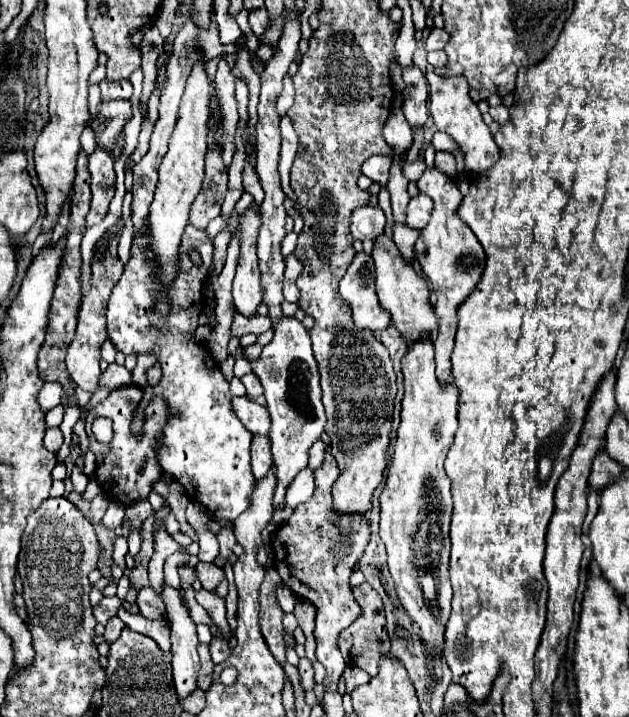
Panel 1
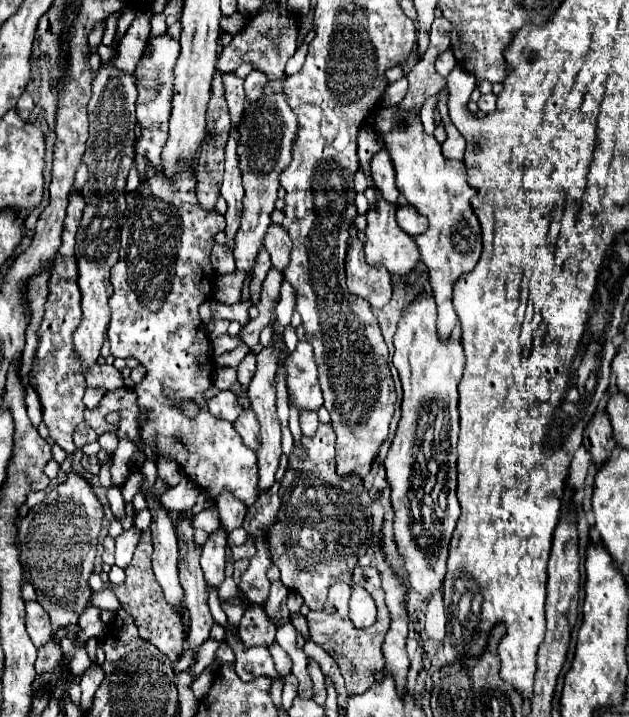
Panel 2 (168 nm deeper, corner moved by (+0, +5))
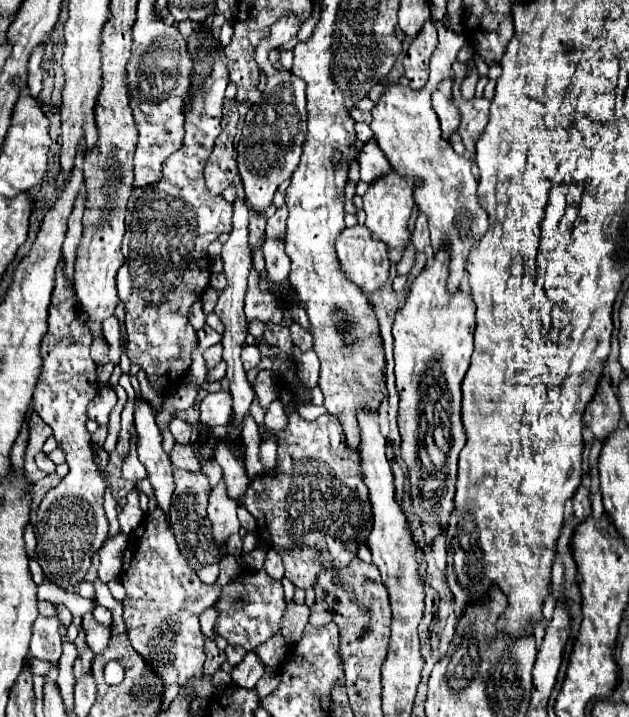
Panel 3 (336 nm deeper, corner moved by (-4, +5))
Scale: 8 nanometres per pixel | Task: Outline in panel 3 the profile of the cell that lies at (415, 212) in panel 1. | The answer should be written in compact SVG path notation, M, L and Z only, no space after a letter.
M420 214L416 224L414 224L414 232L412 232L412 244L418 252L424 252L430 246L430 230L428 230L428 222L426 216Z

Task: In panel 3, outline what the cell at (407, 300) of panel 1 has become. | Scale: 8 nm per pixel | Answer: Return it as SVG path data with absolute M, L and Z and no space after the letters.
M388 174L378 182L370 184L364 196L364 212L366 212L366 228L370 230L374 240L384 242L388 248L404 250L410 244L410 228L408 220L414 208L414 198L410 194L410 182L402 182L398 174Z

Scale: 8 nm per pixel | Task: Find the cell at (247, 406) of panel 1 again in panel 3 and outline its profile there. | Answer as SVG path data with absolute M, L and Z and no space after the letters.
M216 392L216 394L208 394L202 400L200 406L202 414L200 414L200 422L208 428L216 428L216 426L228 426L234 414L232 408L232 394L230 392Z

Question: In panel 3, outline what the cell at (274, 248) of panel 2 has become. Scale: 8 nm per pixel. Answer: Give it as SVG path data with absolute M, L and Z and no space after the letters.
M286 206L278 208L278 212L272 218L268 218L268 222L266 222L266 238L268 240L282 240L286 236L286 218L288 218Z

